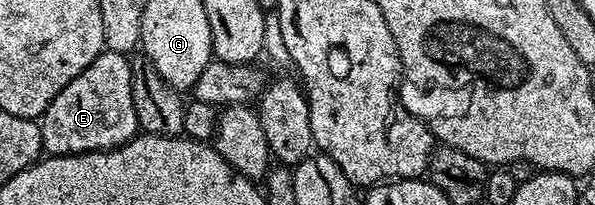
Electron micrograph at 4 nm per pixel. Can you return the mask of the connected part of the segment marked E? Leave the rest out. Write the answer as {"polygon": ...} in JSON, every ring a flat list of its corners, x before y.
{"polygon":[[104,51,49,103,39,121,39,130,44,150,52,157,64,157,70,153,96,153,99,149,116,149,127,141,132,141,140,132,137,111,133,107,133,87,131,86,131,63,124,54]]}

